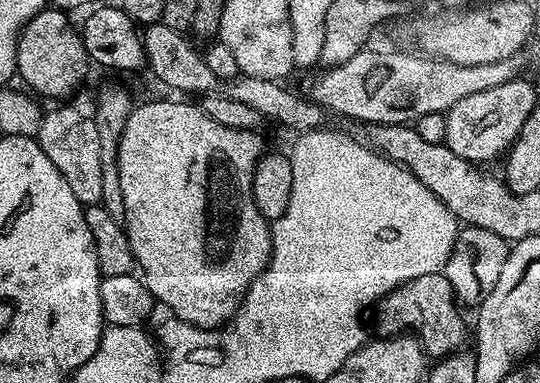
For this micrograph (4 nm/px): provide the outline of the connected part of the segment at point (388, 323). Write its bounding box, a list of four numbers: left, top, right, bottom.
[375,273,465,361]

